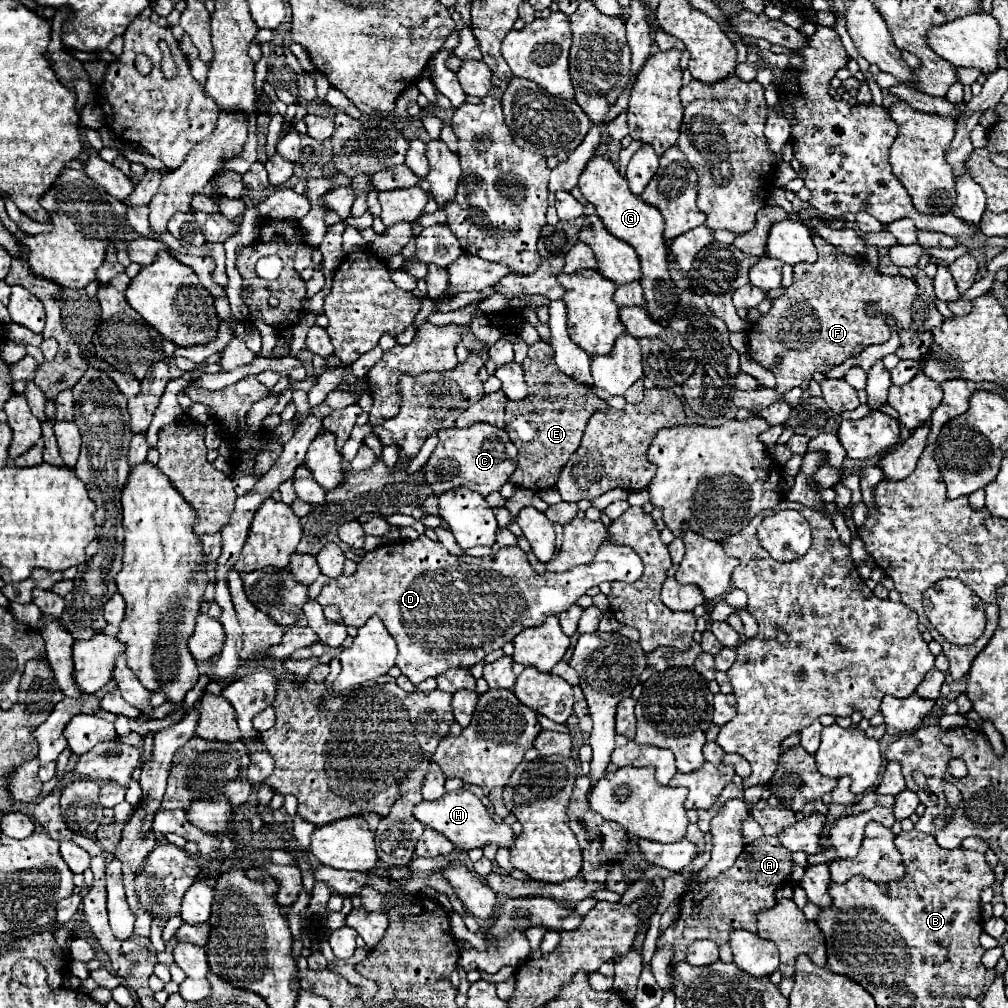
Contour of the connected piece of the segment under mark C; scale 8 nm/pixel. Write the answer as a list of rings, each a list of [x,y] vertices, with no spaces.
[[[474,424],[462,430],[440,430],[438,444],[420,470],[436,496],[452,492],[454,488],[468,488],[480,492],[482,496],[488,496],[490,492],[500,490],[508,482],[510,474],[516,470],[516,454],[518,450],[510,442],[506,430],[490,424]]]

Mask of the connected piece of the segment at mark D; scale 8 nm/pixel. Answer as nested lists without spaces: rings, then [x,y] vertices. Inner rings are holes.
[[[420,536],[412,542],[390,542],[376,548],[374,552],[366,552],[364,558],[356,564],[356,572],[352,576],[330,580],[328,584],[324,584],[316,600],[322,606],[338,606],[346,626],[360,628],[370,616],[376,614],[398,644],[396,666],[402,670],[404,676],[408,676],[412,684],[418,684],[426,678],[436,678],[448,668],[472,668],[474,664],[482,662],[488,652],[502,648],[506,642],[512,642],[514,636],[520,634],[524,628],[540,626],[546,616],[568,610],[592,586],[614,580],[632,584],[638,580],[640,574],[640,556],[632,548],[616,546],[612,542],[602,542],[590,564],[574,566],[566,572],[536,574],[530,568],[526,554],[518,546],[500,548],[486,558],[456,558],[448,554],[448,550],[440,542],[434,542],[428,536]]]

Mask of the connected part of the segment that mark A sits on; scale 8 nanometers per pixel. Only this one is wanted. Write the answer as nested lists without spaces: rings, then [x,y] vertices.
[[[760,800],[752,810],[754,820],[762,826],[764,834],[756,842],[744,848],[738,856],[736,864],[722,872],[716,880],[710,880],[702,886],[700,892],[686,892],[680,900],[680,914],[678,920],[660,934],[658,948],[664,944],[674,946],[674,962],[686,960],[686,950],[694,940],[712,940],[716,944],[726,944],[732,930],[748,930],[756,932],[756,916],[762,910],[770,910],[776,900],[774,892],[790,882],[792,874],[792,854],[778,842],[778,832],[796,822],[794,812],[784,806],[770,806],[768,802]]]

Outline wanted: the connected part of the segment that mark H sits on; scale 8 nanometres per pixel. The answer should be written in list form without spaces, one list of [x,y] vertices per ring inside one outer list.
[[[456,790],[456,792],[446,792],[440,800],[422,800],[420,804],[416,804],[416,808],[412,808],[412,814],[416,816],[416,820],[420,820],[422,824],[426,824],[428,828],[434,828],[436,832],[442,832],[454,846],[462,848],[464,852],[472,850],[472,848],[484,848],[486,844],[496,844],[496,846],[512,846],[516,834],[512,832],[512,828],[504,822],[494,822],[492,816],[488,814],[486,806],[468,790]]]

